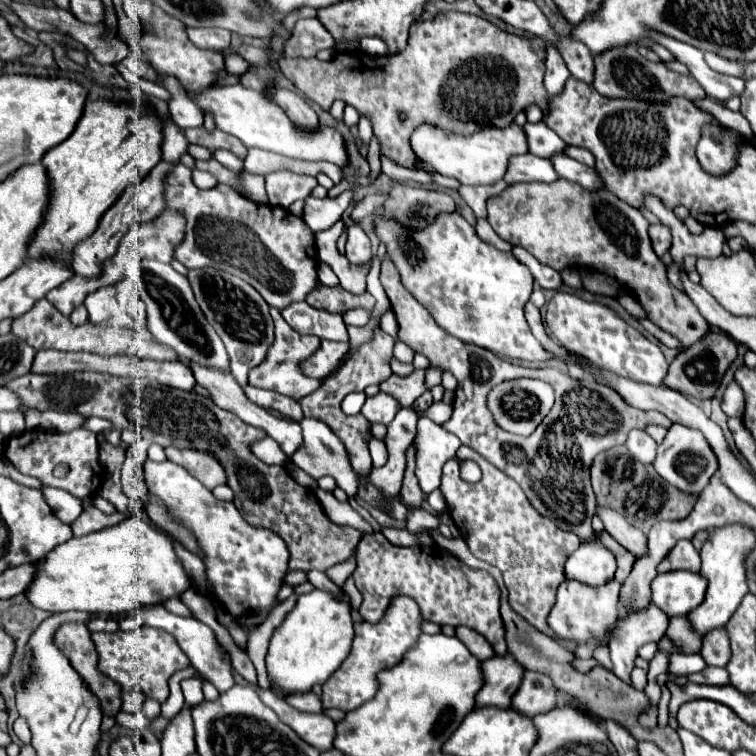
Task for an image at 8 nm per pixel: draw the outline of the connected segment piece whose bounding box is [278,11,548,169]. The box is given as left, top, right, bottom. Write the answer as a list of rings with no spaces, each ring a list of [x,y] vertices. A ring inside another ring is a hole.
[[[446,11],[438,13],[432,21],[414,23],[408,39],[408,47],[396,55],[382,57],[362,55],[362,51],[354,53],[338,53],[332,61],[318,61],[316,57],[310,59],[288,59],[282,57],[278,61],[280,71],[286,79],[290,79],[308,99],[316,101],[322,109],[330,109],[334,99],[342,99],[344,103],[358,109],[360,115],[368,115],[374,125],[374,135],[382,143],[382,155],[394,159],[396,163],[414,169],[416,155],[410,149],[410,135],[422,123],[432,123],[444,127],[452,133],[470,135],[476,127],[508,127],[514,123],[514,117],[524,111],[528,105],[538,105],[544,115],[548,115],[548,97],[544,91],[544,61],[546,61],[546,45],[542,39],[522,39],[500,31],[490,21],[460,13],[460,11]],[[398,111],[408,115],[406,121],[400,121]]]

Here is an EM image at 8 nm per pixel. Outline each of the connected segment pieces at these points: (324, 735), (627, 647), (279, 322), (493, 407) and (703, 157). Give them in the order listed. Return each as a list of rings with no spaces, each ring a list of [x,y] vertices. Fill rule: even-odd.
[[[254,685],[262,703],[266,703],[286,725],[290,725],[306,743],[314,745],[320,751],[332,749],[332,741],[336,737],[336,723],[326,713],[302,713],[290,707],[286,701],[276,697],[272,691],[262,691]]]
[[[650,603],[640,613],[628,613],[618,619],[618,625],[612,627],[612,643],[610,643],[610,659],[614,663],[614,675],[624,683],[632,685],[630,673],[634,669],[636,651],[650,643],[660,641],[668,629],[670,617]]]
[[[274,307],[270,309],[270,315],[274,315],[276,339],[274,339],[272,347],[268,349],[266,359],[248,373],[248,385],[284,393],[292,399],[302,399],[302,397],[314,393],[322,385],[322,379],[310,379],[300,369],[300,363],[304,363],[310,355],[316,353],[316,349],[320,347],[320,339],[316,339],[314,335],[300,335],[298,331],[292,331],[292,327],[288,327],[288,323],[284,323],[284,319],[280,319],[280,311]]]
[[[514,379],[504,381],[494,387],[494,391],[488,395],[488,409],[492,411],[496,423],[500,427],[506,427],[506,431],[518,433],[518,435],[530,435],[538,423],[548,415],[554,403],[554,391],[548,383],[538,379]]]
[[[704,125],[696,147],[700,167],[714,177],[726,175],[734,169],[738,159],[738,143],[742,135],[730,127]]]

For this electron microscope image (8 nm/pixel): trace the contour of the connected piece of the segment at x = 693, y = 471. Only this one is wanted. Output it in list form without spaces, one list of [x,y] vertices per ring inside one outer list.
[[[672,423],[672,427],[668,429],[664,441],[658,445],[656,459],[652,465],[660,477],[668,479],[668,483],[688,493],[700,493],[708,485],[710,477],[718,471],[718,459],[712,447],[708,447],[708,441],[704,439],[704,435],[698,429],[692,429],[680,423]]]

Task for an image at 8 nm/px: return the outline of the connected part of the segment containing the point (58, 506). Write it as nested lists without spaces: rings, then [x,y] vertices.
[[[42,487],[42,495],[44,495],[44,501],[48,503],[48,507],[52,509],[52,513],[62,523],[70,525],[80,515],[80,511],[84,509],[82,501],[74,495],[70,495],[68,491],[54,489],[54,487]]]

